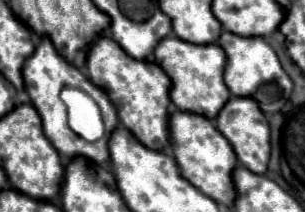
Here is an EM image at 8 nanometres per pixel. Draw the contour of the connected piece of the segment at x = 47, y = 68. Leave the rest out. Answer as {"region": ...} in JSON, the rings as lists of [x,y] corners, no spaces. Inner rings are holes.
{"region":[[[47,37],[41,39],[39,47],[35,49],[35,53],[25,61],[25,65],[23,65],[23,79],[25,79],[25,91],[29,93],[31,103],[35,105],[35,109],[39,111],[39,115],[41,115],[41,119],[43,119],[43,131],[45,131],[47,139],[53,143],[53,147],[55,147],[63,157],[67,157],[67,159],[85,157],[85,159],[93,161],[93,165],[109,163],[109,145],[107,145],[107,143],[109,143],[111,133],[119,127],[119,119],[117,119],[115,107],[111,105],[107,93],[103,93],[99,87],[91,85],[91,81],[89,81],[77,67],[73,67],[71,63],[67,63],[67,61],[55,51],[53,43],[51,43]],[[69,85],[75,87],[75,89],[85,91],[85,93],[99,105],[99,109],[101,109],[101,113],[103,113],[103,117],[105,117],[105,129],[107,129],[107,133],[105,133],[105,137],[101,137],[101,139],[95,141],[95,143],[89,143],[89,141],[81,139],[81,137],[79,137],[77,133],[73,133],[73,131],[69,129],[69,125],[67,125],[67,113],[65,113],[63,101],[59,99],[59,93],[61,93],[63,87],[69,87]]]}

